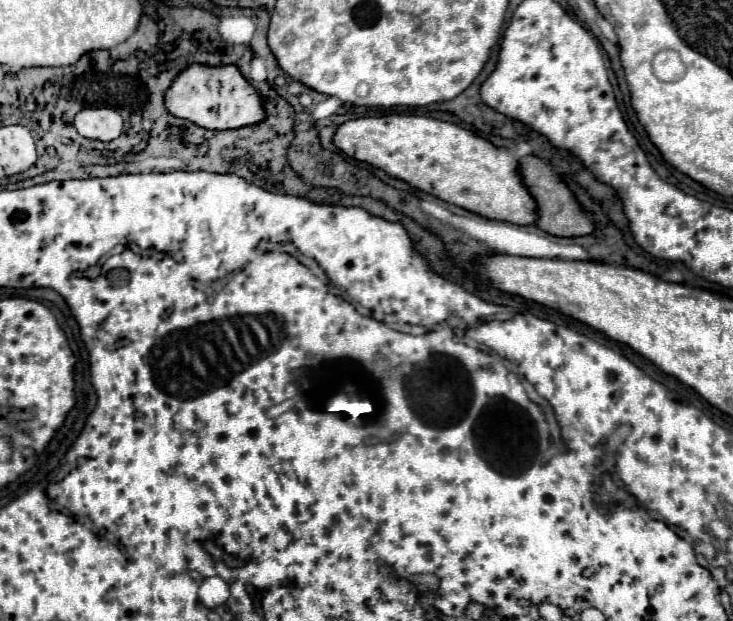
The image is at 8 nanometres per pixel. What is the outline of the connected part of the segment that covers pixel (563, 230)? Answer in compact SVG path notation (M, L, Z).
M533 155L521 157L519 173L523 185L529 189L529 193L537 203L537 227L541 231L555 237L579 237L579 235L589 235L593 231L591 219L585 215L585 211L581 211L569 187L563 181L559 181L559 177L551 171L551 167L547 167L541 159Z

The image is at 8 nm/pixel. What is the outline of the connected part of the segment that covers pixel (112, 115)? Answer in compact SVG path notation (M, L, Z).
M101 107L101 109L85 109L77 113L75 127L79 135L95 141L109 143L117 139L123 132L123 119L117 111L111 107Z

